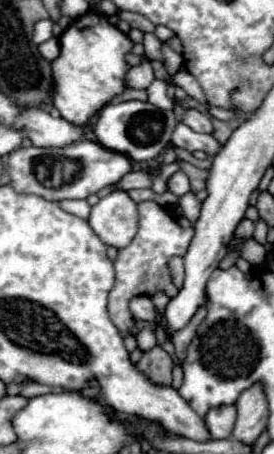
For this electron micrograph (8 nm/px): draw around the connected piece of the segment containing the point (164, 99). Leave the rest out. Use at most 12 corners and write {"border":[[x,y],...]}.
{"border":[[164,82],[146,88],[148,102],[160,110],[172,108]]}

